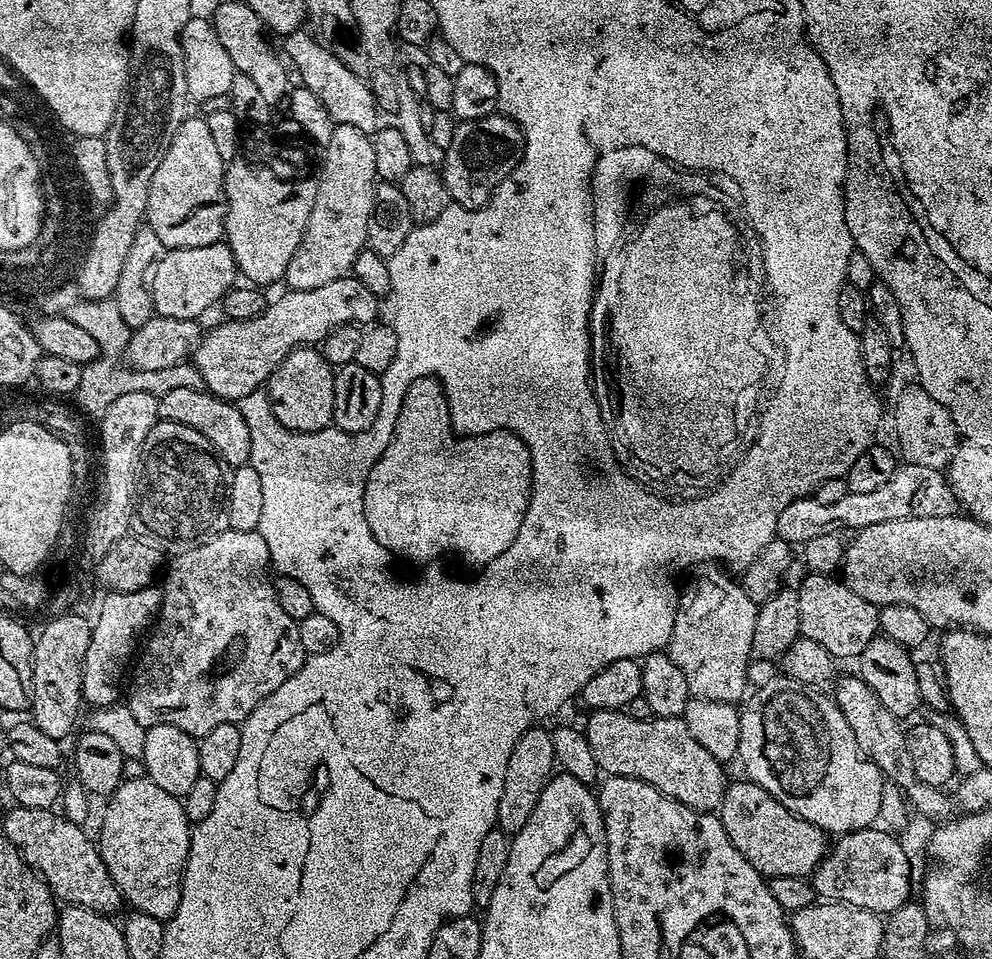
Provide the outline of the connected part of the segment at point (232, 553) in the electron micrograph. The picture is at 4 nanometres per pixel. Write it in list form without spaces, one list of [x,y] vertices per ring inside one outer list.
[[[228,528],[223,532],[217,532],[215,536],[209,536],[206,540],[201,540],[193,543],[191,546],[185,547],[181,552],[184,553],[181,556],[174,557],[172,565],[170,565],[170,560],[166,571],[163,573],[162,581],[164,580],[164,584],[162,583],[162,599],[158,619],[155,621],[150,635],[147,637],[147,640],[149,639],[148,645],[145,648],[143,645],[135,657],[134,667],[130,672],[132,685],[129,688],[127,685],[126,688],[126,706],[130,710],[130,714],[134,714],[134,718],[138,718],[138,722],[142,722],[145,730],[158,726],[159,724],[169,724],[170,726],[178,726],[178,730],[186,730],[186,734],[199,738],[210,734],[210,730],[214,730],[214,726],[243,724],[245,718],[266,697],[274,694],[274,690],[278,690],[278,686],[282,686],[282,682],[286,682],[286,678],[290,678],[304,665],[306,653],[302,646],[302,638],[298,638],[297,620],[290,618],[290,614],[286,614],[286,610],[282,610],[282,606],[278,606],[276,585],[273,577],[271,575],[268,577],[268,572],[270,573],[268,543],[266,542],[266,538],[262,538],[259,530],[247,532],[246,530]]]

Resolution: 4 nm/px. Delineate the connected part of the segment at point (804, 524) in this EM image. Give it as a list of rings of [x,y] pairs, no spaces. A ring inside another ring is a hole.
[[[900,462],[897,463],[894,474],[890,474],[890,479],[883,486],[870,490],[870,494],[854,494],[849,491],[844,498],[829,505],[816,502],[811,495],[790,502],[782,510],[782,514],[778,514],[776,535],[790,545],[802,546],[810,538],[818,538],[818,534],[839,533],[840,528],[859,530],[898,518],[954,516],[960,511],[960,502],[948,485],[947,475],[941,469]]]

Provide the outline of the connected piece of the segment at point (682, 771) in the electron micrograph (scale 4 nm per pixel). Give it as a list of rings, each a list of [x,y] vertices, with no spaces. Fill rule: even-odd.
[[[598,708],[587,715],[582,731],[590,742],[590,750],[594,750],[601,773],[638,778],[698,812],[719,809],[730,783],[729,777],[724,777],[725,765],[690,734],[681,717],[643,720],[630,718],[615,708]]]

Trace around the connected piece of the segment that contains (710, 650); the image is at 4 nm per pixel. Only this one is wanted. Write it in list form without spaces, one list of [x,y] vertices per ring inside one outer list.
[[[719,563],[697,564],[692,574],[688,585],[685,588],[683,585],[682,595],[678,600],[676,616],[672,619],[672,637],[666,654],[674,662],[674,666],[678,666],[682,674],[686,674],[686,686],[693,697],[736,704],[739,696],[745,695],[744,687],[748,684],[748,659],[752,660],[754,656],[752,643],[758,605],[748,597],[740,583],[727,576],[729,573]]]

